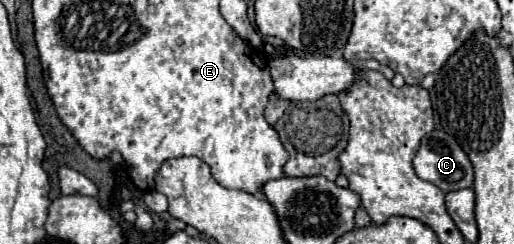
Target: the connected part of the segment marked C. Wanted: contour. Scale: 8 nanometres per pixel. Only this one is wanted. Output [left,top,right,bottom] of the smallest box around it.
[412,131,474,193]

